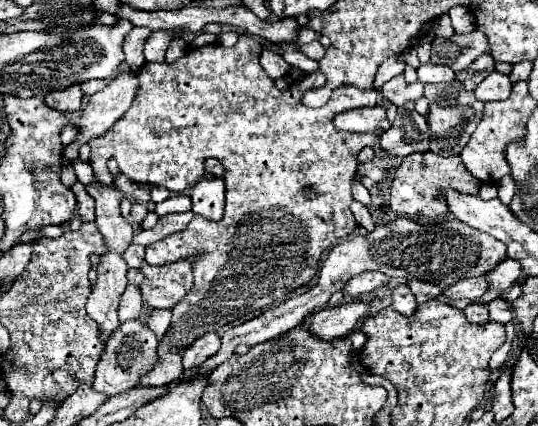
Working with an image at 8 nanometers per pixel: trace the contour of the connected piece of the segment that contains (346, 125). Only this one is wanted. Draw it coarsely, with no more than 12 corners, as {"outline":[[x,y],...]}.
{"outline":[[383,107],[349,109],[335,115],[339,131],[375,133]]}

